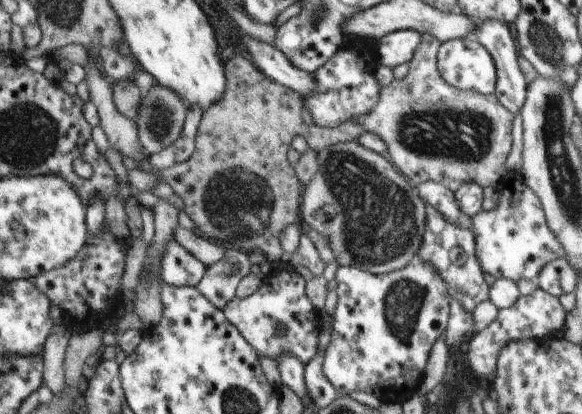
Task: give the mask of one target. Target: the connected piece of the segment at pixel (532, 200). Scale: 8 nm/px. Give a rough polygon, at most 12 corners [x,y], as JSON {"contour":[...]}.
{"contour":[[519,171],[472,217],[486,274],[535,281],[565,256]]}

